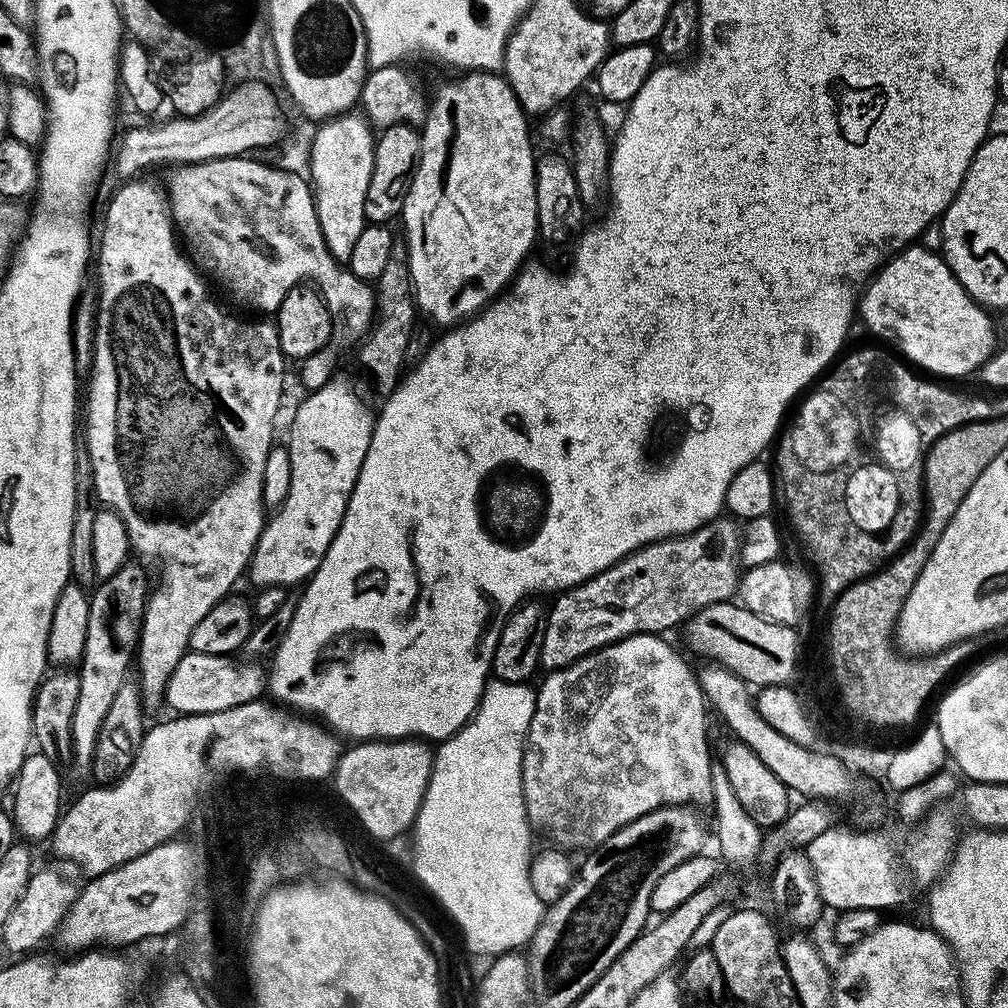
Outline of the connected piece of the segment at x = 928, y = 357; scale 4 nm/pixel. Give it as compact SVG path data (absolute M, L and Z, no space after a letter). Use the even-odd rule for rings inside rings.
M909 246L903 248L901 252L896 253L891 260L887 260L880 268L880 271L873 275L872 279L864 285L860 299L858 301L858 316L859 319L864 319L864 324L877 336L877 341L883 342L885 345L891 346L899 355L904 355L906 359L913 360L920 368L925 368L928 372L933 372L933 377L938 376L968 376L979 370L989 359L993 353L997 351L998 343L996 344L996 328L992 325L989 309L981 308L979 304L973 300L969 294L958 282L958 278L949 270L948 265L944 263L943 255L931 252L931 250L921 246Z

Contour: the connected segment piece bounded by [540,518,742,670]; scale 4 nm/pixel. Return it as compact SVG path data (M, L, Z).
M717 518L709 523L703 524L701 528L694 532L687 533L683 536L674 536L667 540L656 540L652 544L642 546L636 552L631 552L630 555L624 556L614 566L610 566L606 570L602 570L596 576L584 580L581 584L575 584L572 588L563 589L555 597L556 600L546 612L546 630L542 638L542 646L540 647L540 668L544 670L555 670L564 668L567 664L573 664L576 660L581 660L584 656L590 655L591 652L596 652L600 648L610 646L614 642L624 640L627 636L637 634L664 634L667 628L672 628L675 624L683 625L690 617L698 610L702 610L706 606L714 606L715 604L723 604L731 601L737 595L740 577L742 575L742 532L739 532L737 521L732 518Z

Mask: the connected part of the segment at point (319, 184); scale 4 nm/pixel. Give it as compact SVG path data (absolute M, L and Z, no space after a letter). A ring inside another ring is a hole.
M341 113L323 121L315 129L314 139L308 149L308 176L313 186L319 226L332 256L343 264L350 260L354 246L368 224L365 204L376 157L374 130L363 115L354 113Z

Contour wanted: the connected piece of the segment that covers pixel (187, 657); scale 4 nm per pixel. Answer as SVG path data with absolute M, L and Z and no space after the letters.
M189 650L178 662L178 666L174 666L174 674L170 674L168 685L164 687L163 699L176 714L210 714L259 700L265 688L266 672L258 665L239 664L232 656L198 654Z

